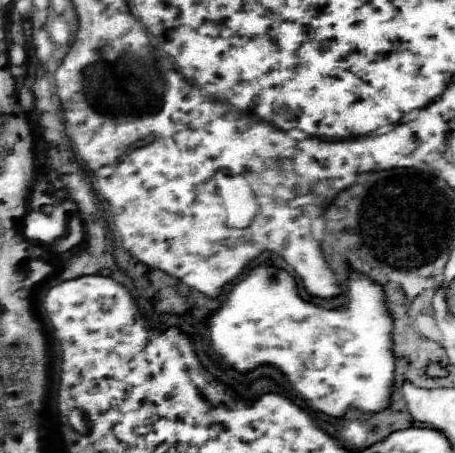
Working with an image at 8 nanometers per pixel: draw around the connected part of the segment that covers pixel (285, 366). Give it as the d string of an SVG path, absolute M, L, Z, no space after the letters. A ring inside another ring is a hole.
M268 263L258 265L244 281L234 285L224 305L214 315L210 315L208 327L212 349L240 373L252 371L264 363L278 367L314 411L322 411L330 417L342 417L348 407L356 407L364 413L382 411L390 403L390 391L394 383L392 317L384 303L384 291L368 275L350 271L346 297L348 305L342 309L328 311L324 307L316 307L314 303L302 301L296 291L296 281L290 273L272 269Z

